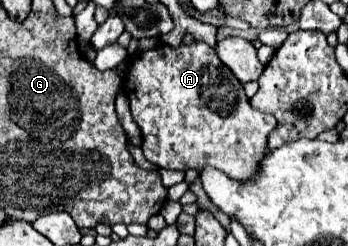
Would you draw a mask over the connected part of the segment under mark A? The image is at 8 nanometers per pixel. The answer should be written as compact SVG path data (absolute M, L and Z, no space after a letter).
M182 43L180 47L156 45L150 51L136 53L128 57L122 89L130 101L130 111L134 121L142 131L142 151L144 157L164 169L202 169L204 165L212 165L218 171L226 173L232 179L246 181L258 173L258 159L266 153L266 137L276 127L276 119L270 113L256 111L246 93L244 85L234 77L234 73L218 59L216 51L202 43Z

